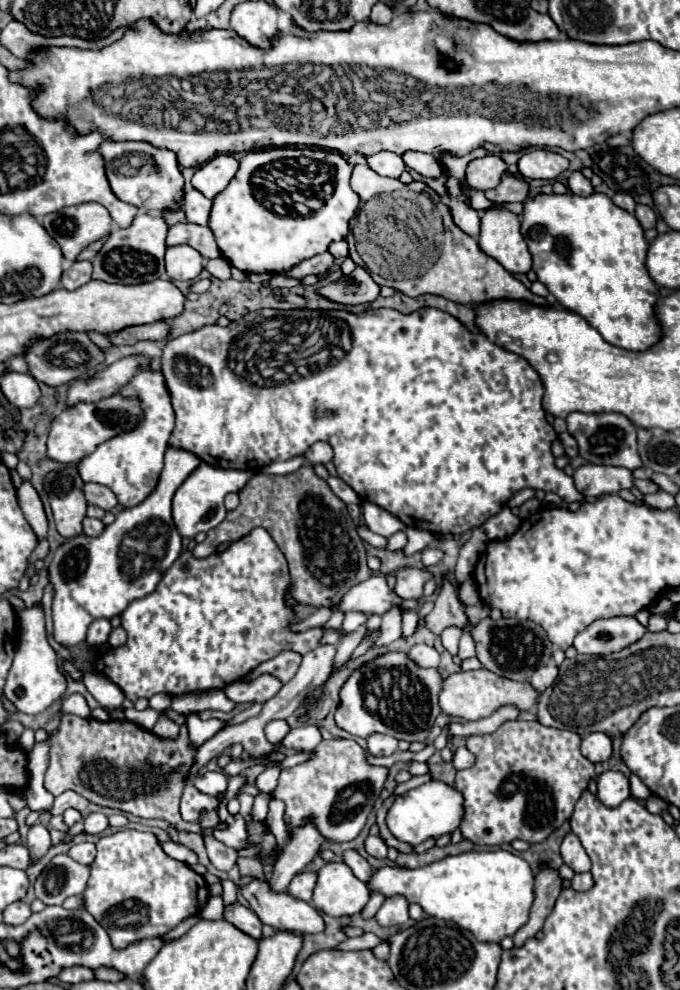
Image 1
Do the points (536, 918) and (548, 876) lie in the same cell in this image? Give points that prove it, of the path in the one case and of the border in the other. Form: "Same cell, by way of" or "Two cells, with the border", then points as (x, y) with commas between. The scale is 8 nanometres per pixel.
Same cell, by way of (542, 897)

